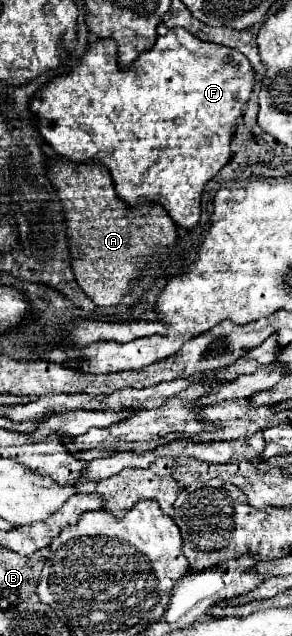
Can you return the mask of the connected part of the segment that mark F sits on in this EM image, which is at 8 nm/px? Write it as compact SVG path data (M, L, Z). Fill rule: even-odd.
M170 29L166 35L158 35L154 47L150 51L142 53L128 69L120 69L118 67L117 44L112 38L90 41L88 47L86 47L86 53L80 59L80 63L70 73L54 77L50 83L46 83L32 97L32 101L30 101L30 113L36 117L36 127L38 127L40 135L44 137L44 141L56 153L60 153L60 155L64 155L64 157L68 157L72 161L98 159L102 165L106 165L110 169L116 193L126 203L136 205L140 199L156 201L156 203L160 203L168 211L168 215L174 219L176 225L180 225L184 229L192 229L198 223L198 219L200 219L200 195L202 195L204 185L230 161L232 125L238 123L238 119L242 117L242 111L244 111L246 101L250 99L252 87L254 87L254 73L252 73L252 67L250 67L248 59L240 51L234 51L234 49L224 47L224 45L214 45L214 43L200 41L196 35L188 33L186 29Z

